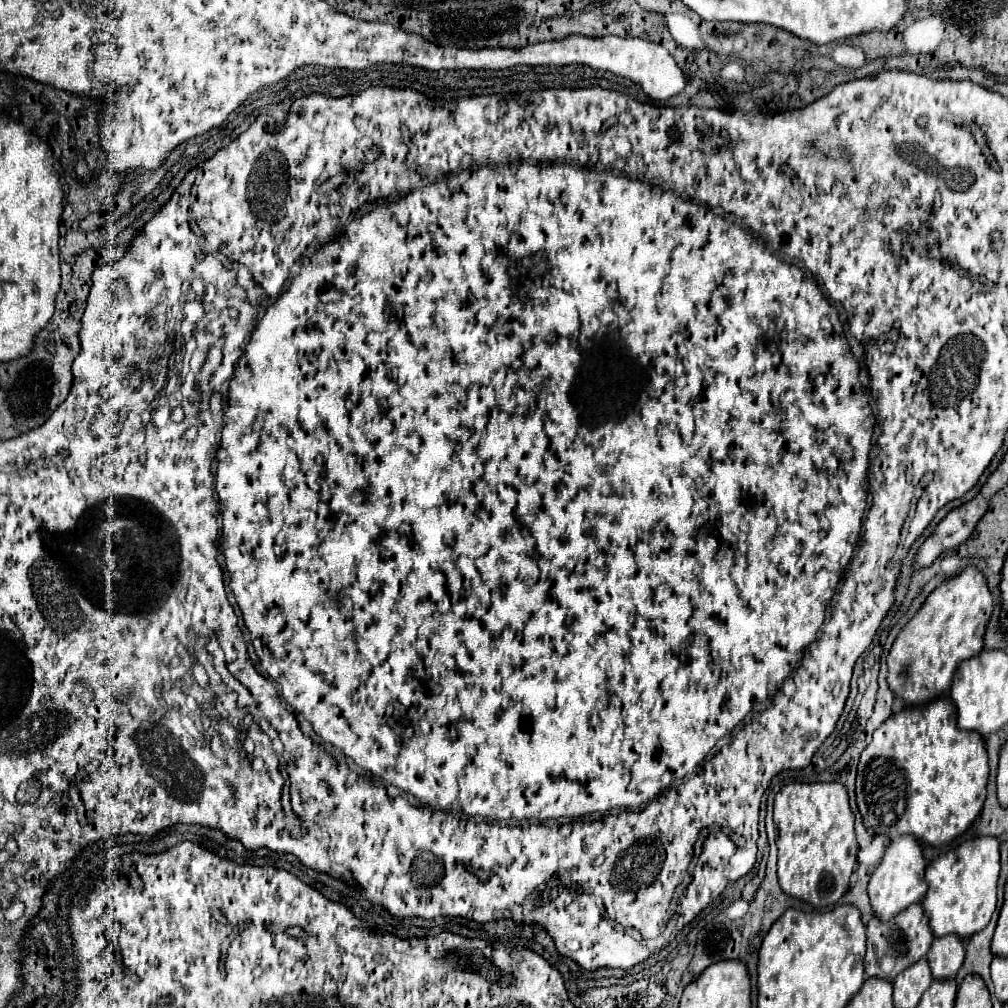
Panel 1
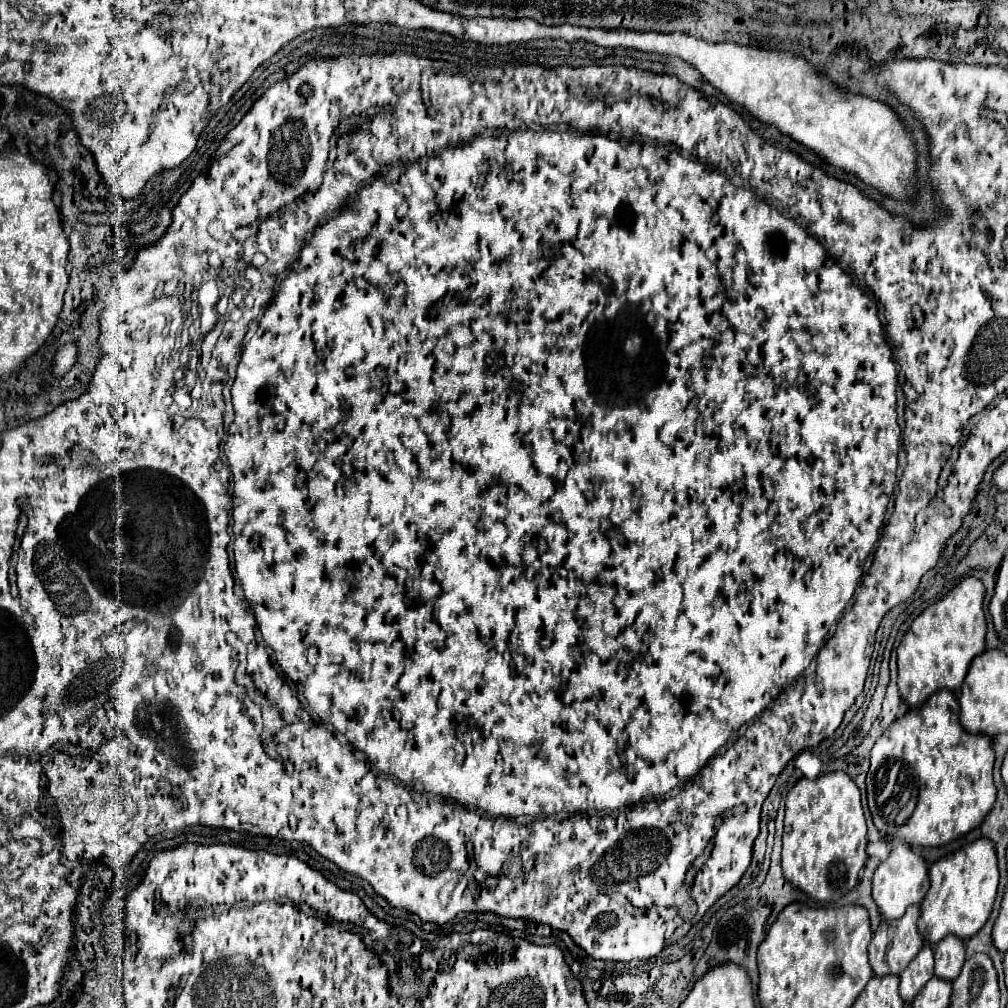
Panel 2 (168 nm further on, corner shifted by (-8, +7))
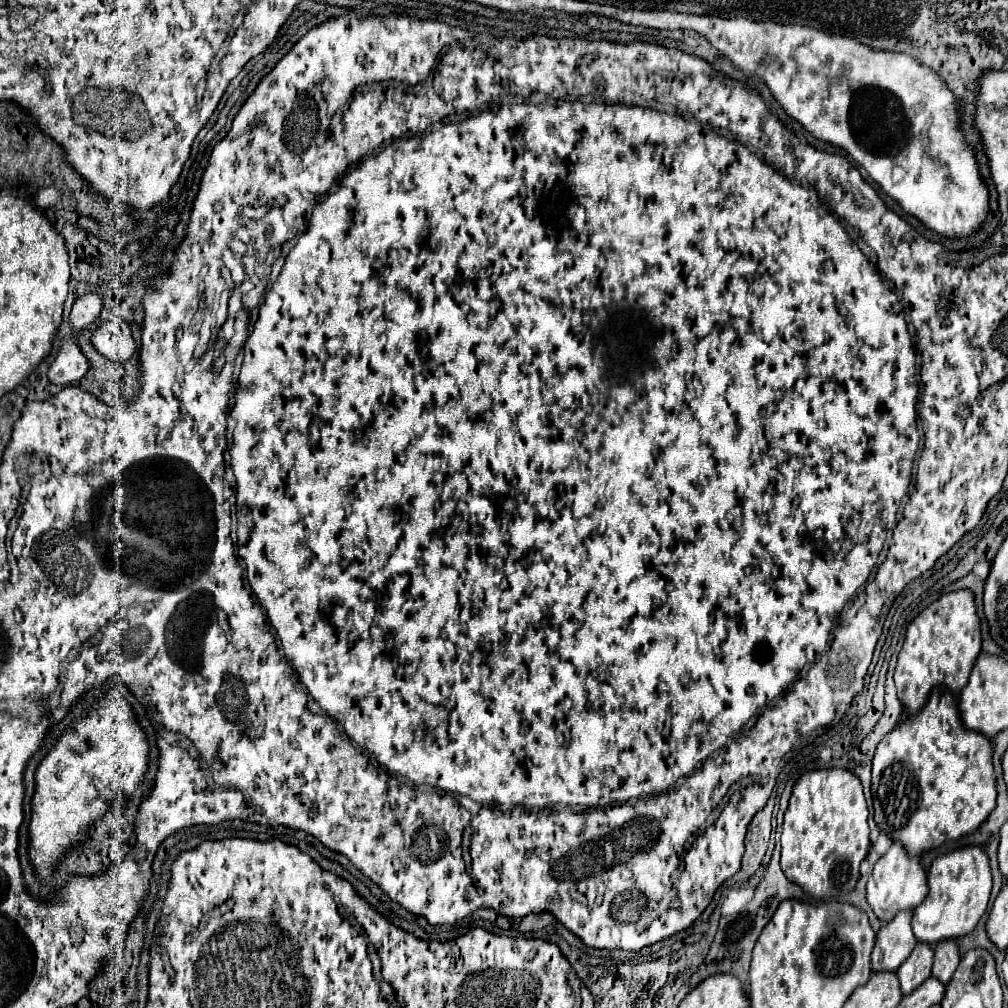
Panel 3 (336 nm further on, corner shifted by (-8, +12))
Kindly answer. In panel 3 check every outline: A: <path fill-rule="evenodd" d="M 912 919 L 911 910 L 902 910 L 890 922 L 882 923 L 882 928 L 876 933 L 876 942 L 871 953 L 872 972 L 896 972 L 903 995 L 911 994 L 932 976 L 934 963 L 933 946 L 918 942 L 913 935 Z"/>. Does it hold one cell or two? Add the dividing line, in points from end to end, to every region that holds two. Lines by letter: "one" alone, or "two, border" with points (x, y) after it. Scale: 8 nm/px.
A: two, border (918, 942), (907, 957), (896, 971)

